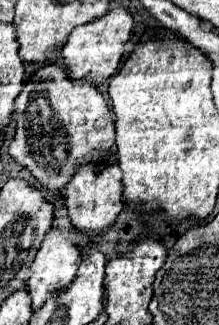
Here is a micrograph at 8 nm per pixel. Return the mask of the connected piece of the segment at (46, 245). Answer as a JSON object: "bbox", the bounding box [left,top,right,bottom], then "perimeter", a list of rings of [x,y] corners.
{"bbox":[28,228,80,308],"perimeter":[[[50,228],[50,232],[46,234],[34,262],[32,262],[32,276],[28,280],[28,290],[32,296],[32,308],[40,308],[40,304],[44,304],[44,300],[50,298],[50,294],[54,294],[56,290],[66,288],[74,276],[76,270],[80,266],[80,246],[76,242],[72,242],[70,238],[70,230],[60,230],[60,228]]]}

